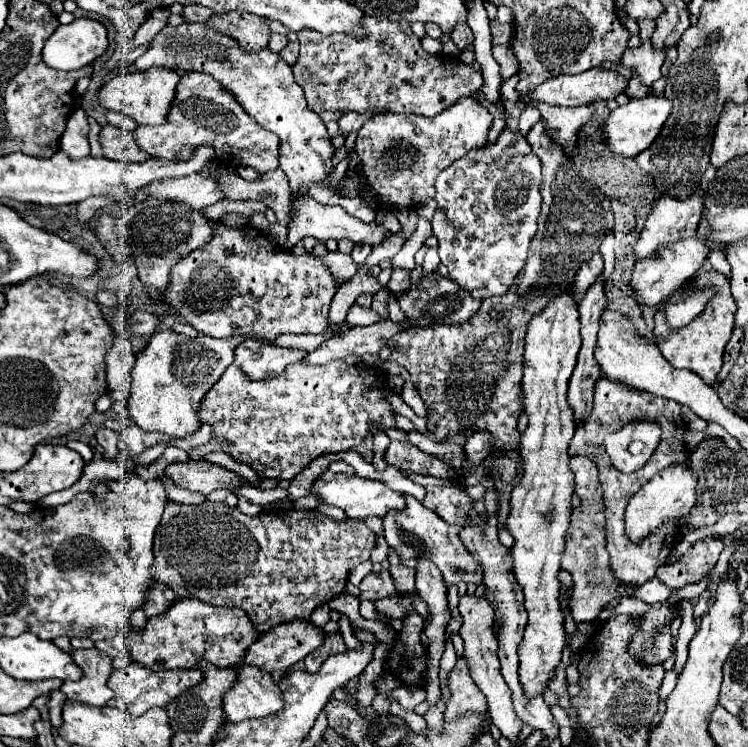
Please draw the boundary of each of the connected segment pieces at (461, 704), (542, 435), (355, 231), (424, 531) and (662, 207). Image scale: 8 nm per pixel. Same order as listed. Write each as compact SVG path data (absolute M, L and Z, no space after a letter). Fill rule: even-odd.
M461 657L453 671L449 673L449 689L451 699L445 709L445 719L459 717L461 713L485 713L485 695L473 685L473 679L469 677L469 667L465 665L465 659Z
M567 289L565 293L559 293L553 297L553 301L547 303L547 307L537 313L529 321L527 337L525 337L525 375L523 375L523 411L529 417L527 429L521 433L521 459L523 459L523 477L519 485L511 493L511 511L507 517L507 529L515 539L515 545L511 549L513 553L513 573L515 581L521 585L525 595L525 611L529 613L529 621L525 627L523 641L519 645L519 681L525 693L525 699L533 699L541 695L549 681L555 675L557 665L561 663L561 653L565 647L565 629L563 629L563 611L559 609L559 581L557 575L561 571L561 551L565 549L565 529L569 525L569 513L571 513L571 497L575 487L573 471L569 469L569 441L575 433L573 425L573 413L569 413L567 405L567 383L577 363L577 353L581 347L581 335L579 335L579 311L575 295ZM551 515L551 523L545 521L545 517Z
M303 197L303 199L293 199L293 225L289 225L289 233L287 239L283 243L283 247L289 251L295 243L299 243L305 237L315 237L315 239L349 239L353 243L367 243L367 245L379 245L383 243L387 237L391 235L389 229L381 227L379 223L363 223L355 217L351 217L341 205L321 205L311 197Z
M407 497L407 509L401 513L389 513L389 517L383 519L383 529L385 529L385 539L387 539L389 547L395 549L395 553L401 557L401 561L409 561L409 559L417 559L417 557L435 561L437 567L441 569L441 575L443 575L443 581L447 587L457 585L459 581L481 585L481 579L483 579L481 567L477 565L473 555L461 543L461 539L459 539L461 527L443 521L441 517L437 517L437 513L423 507L417 499Z
M695 189L693 195L687 199L661 197L655 203L653 213L645 221L641 237L633 247L637 259L649 257L657 251L657 247L685 237L687 227L697 227L701 211L703 211L703 189Z

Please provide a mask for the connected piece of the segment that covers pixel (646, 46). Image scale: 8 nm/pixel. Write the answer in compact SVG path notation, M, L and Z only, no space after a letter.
M651 39L643 41L635 49L625 49L621 63L627 69L639 71L645 85L651 85L655 79L661 77L661 65L665 61L665 49L655 49Z

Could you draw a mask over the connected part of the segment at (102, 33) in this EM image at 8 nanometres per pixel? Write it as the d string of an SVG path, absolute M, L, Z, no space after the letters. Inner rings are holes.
M75 19L69 25L59 25L45 41L43 59L59 71L81 69L93 63L107 49L107 29L95 19Z

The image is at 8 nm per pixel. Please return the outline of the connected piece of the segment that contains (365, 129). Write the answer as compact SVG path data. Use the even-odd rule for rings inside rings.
M461 97L455 105L431 119L411 113L379 113L359 129L355 153L361 159L371 189L381 197L381 203L415 209L423 201L433 199L433 183L439 171L447 169L471 149L487 145L491 123L491 113L473 97Z

